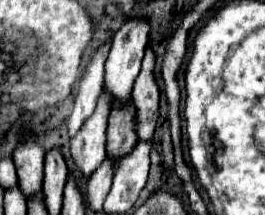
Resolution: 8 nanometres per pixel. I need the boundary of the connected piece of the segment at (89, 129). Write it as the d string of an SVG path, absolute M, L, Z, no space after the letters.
M103 89L97 99L93 115L71 139L71 157L75 159L77 169L83 171L85 175L91 175L107 155L105 143L107 143L109 113L111 113L111 95L107 93L107 89Z

